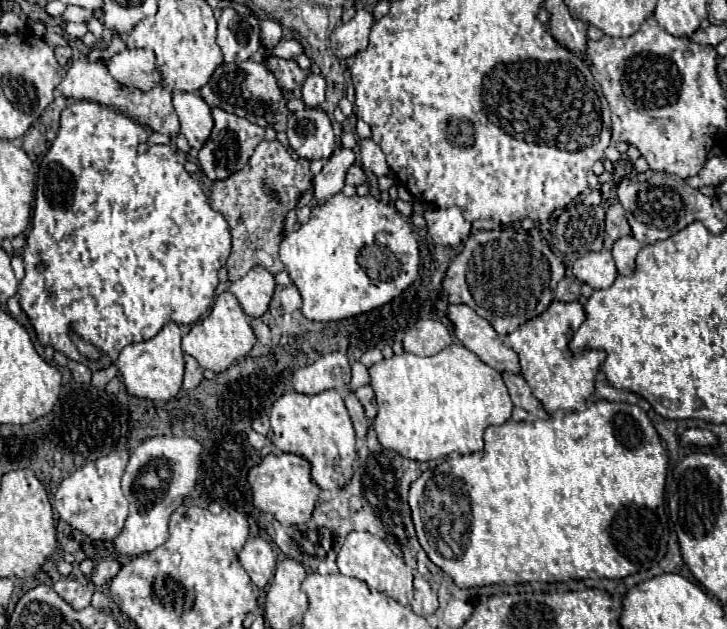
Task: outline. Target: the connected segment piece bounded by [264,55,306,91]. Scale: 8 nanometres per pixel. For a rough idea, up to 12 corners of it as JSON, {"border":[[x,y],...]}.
{"border":[[268,57],[264,65],[282,89],[294,91],[304,79],[296,61]]}

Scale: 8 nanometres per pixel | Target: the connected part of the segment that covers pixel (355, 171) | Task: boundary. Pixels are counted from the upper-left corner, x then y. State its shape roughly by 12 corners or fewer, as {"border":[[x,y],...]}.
{"border":[[352,165],[346,183],[354,187],[366,183],[366,173],[360,165]]}

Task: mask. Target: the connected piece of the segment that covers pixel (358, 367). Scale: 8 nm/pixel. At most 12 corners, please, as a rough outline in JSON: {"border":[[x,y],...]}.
{"border":[[360,361],[352,363],[348,393],[370,381],[368,369]]}

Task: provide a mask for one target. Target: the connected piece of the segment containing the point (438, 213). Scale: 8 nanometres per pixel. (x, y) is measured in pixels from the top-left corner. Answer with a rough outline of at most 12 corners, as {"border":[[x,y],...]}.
{"border":[[456,207],[426,209],[434,243],[454,247],[470,235]]}

